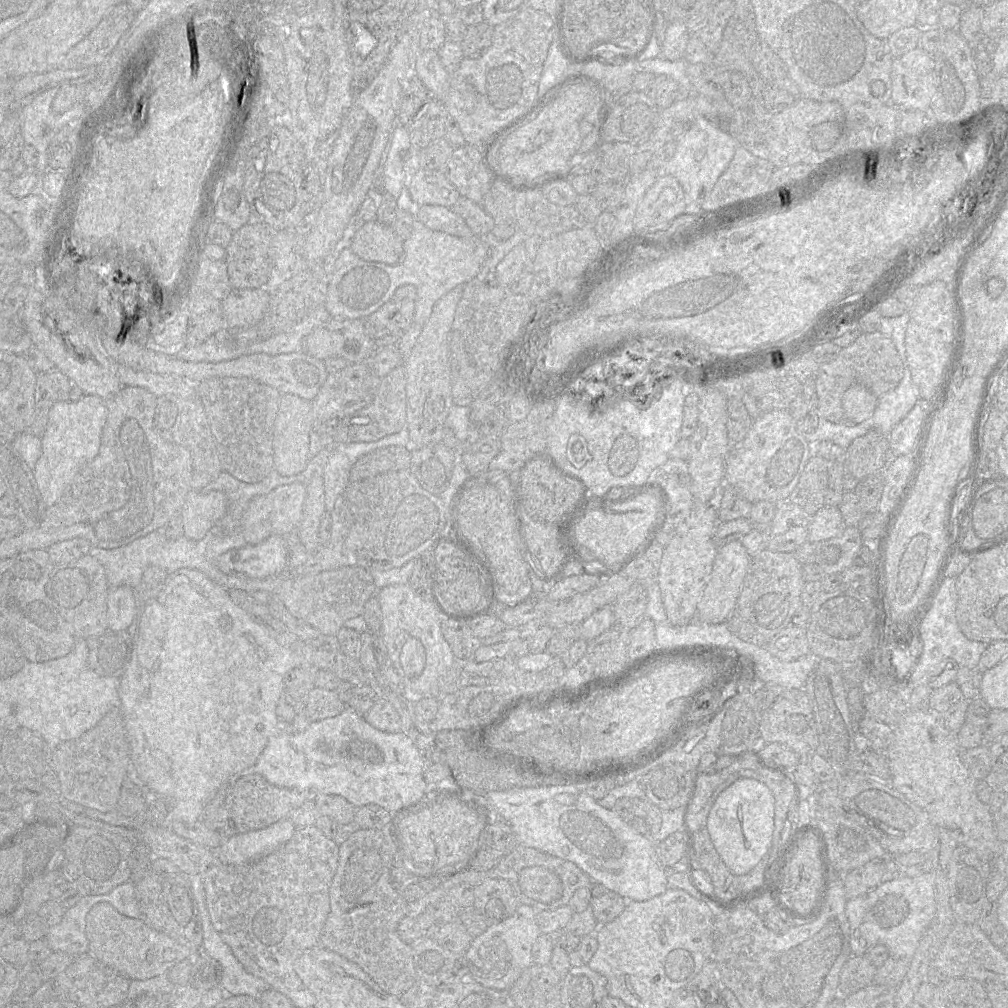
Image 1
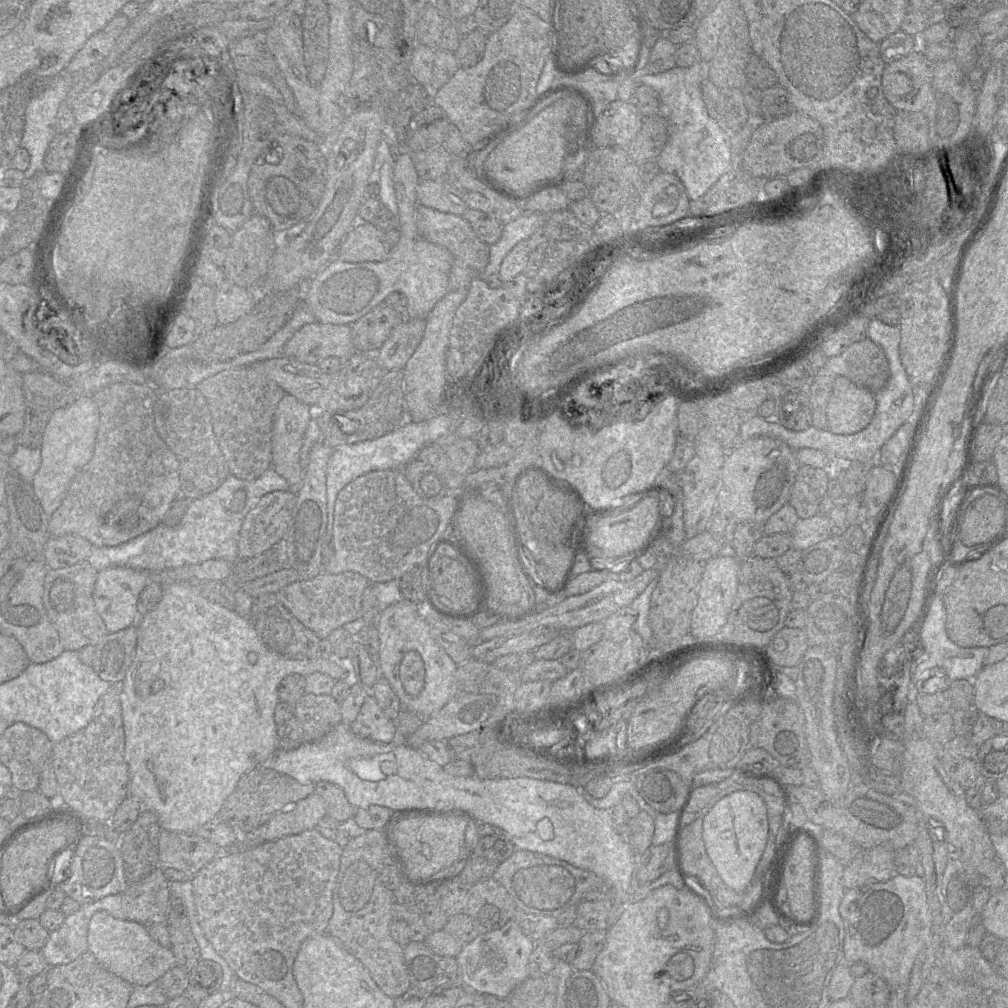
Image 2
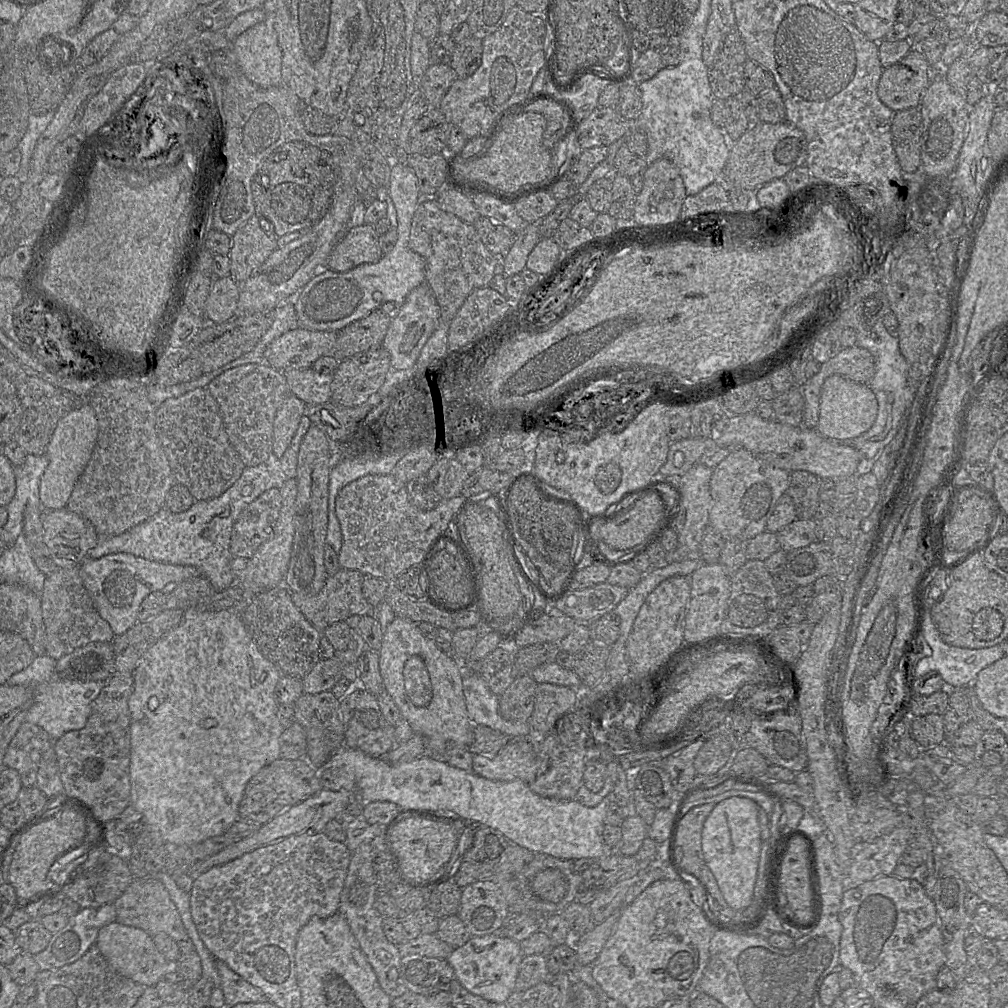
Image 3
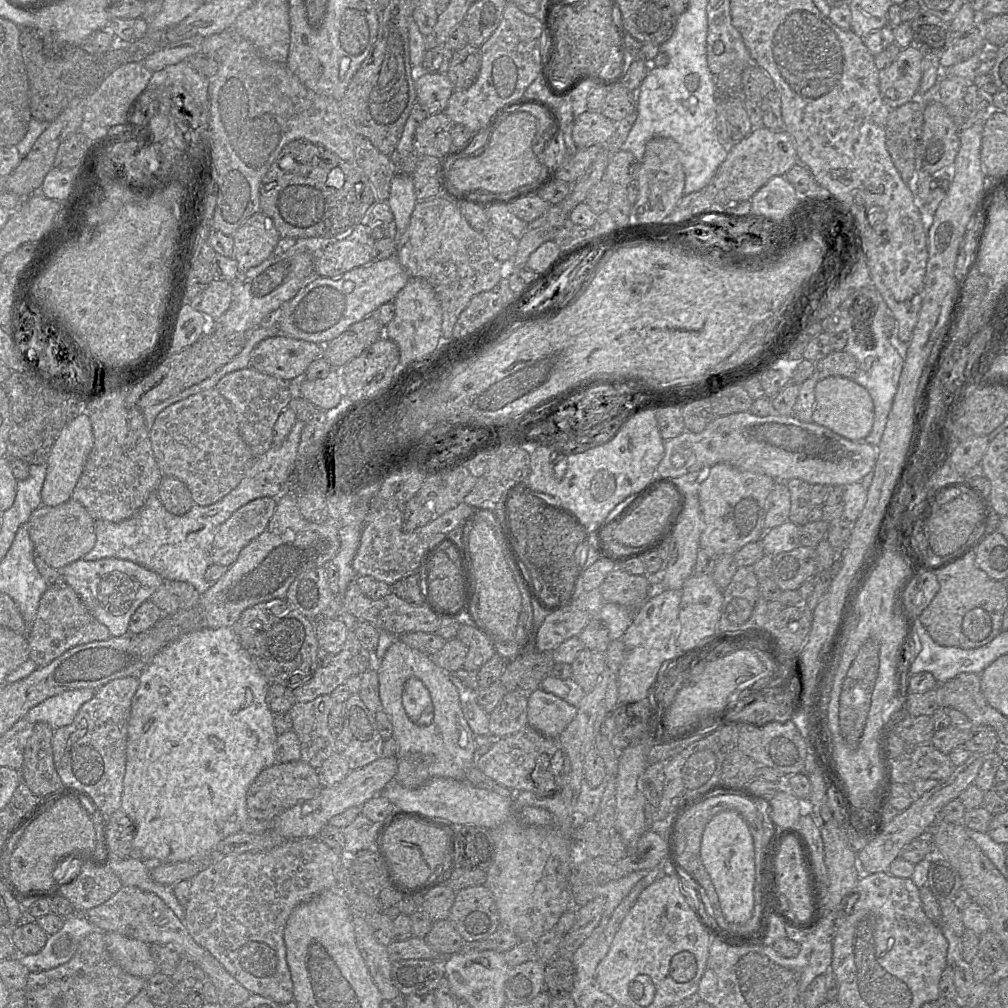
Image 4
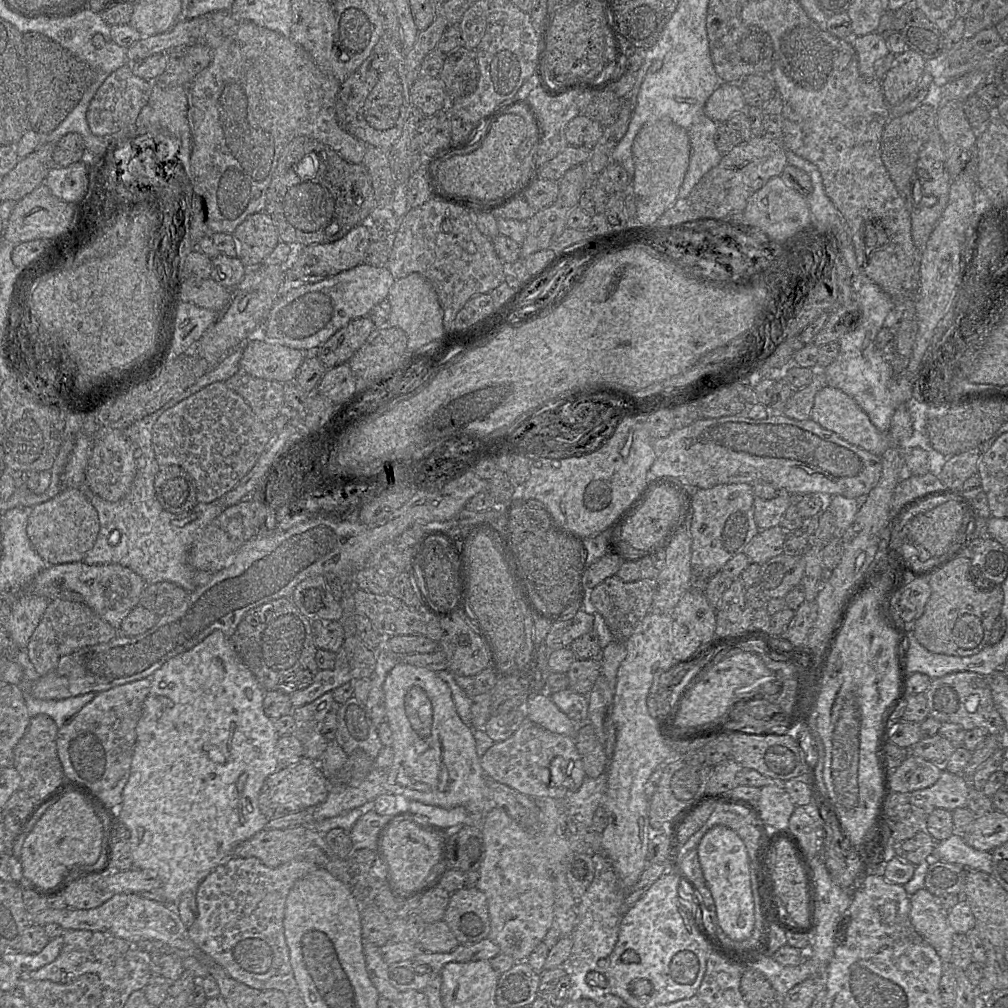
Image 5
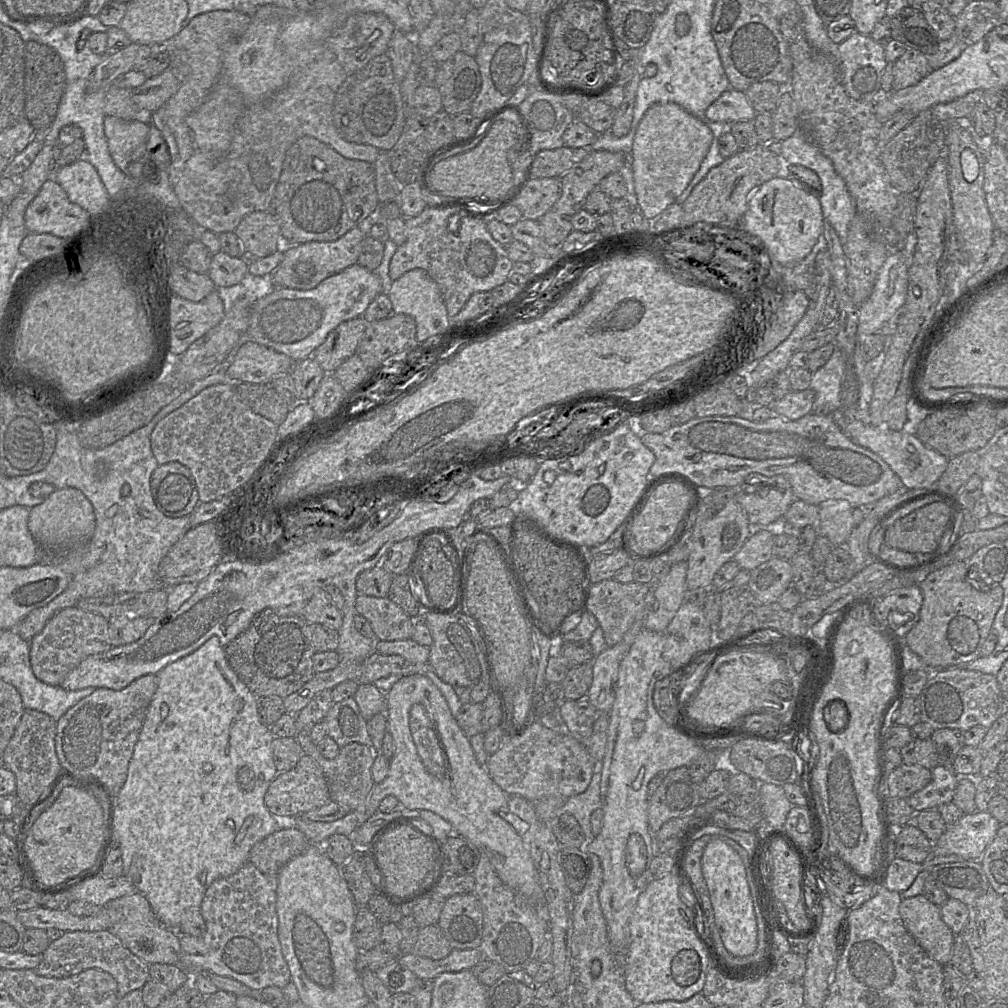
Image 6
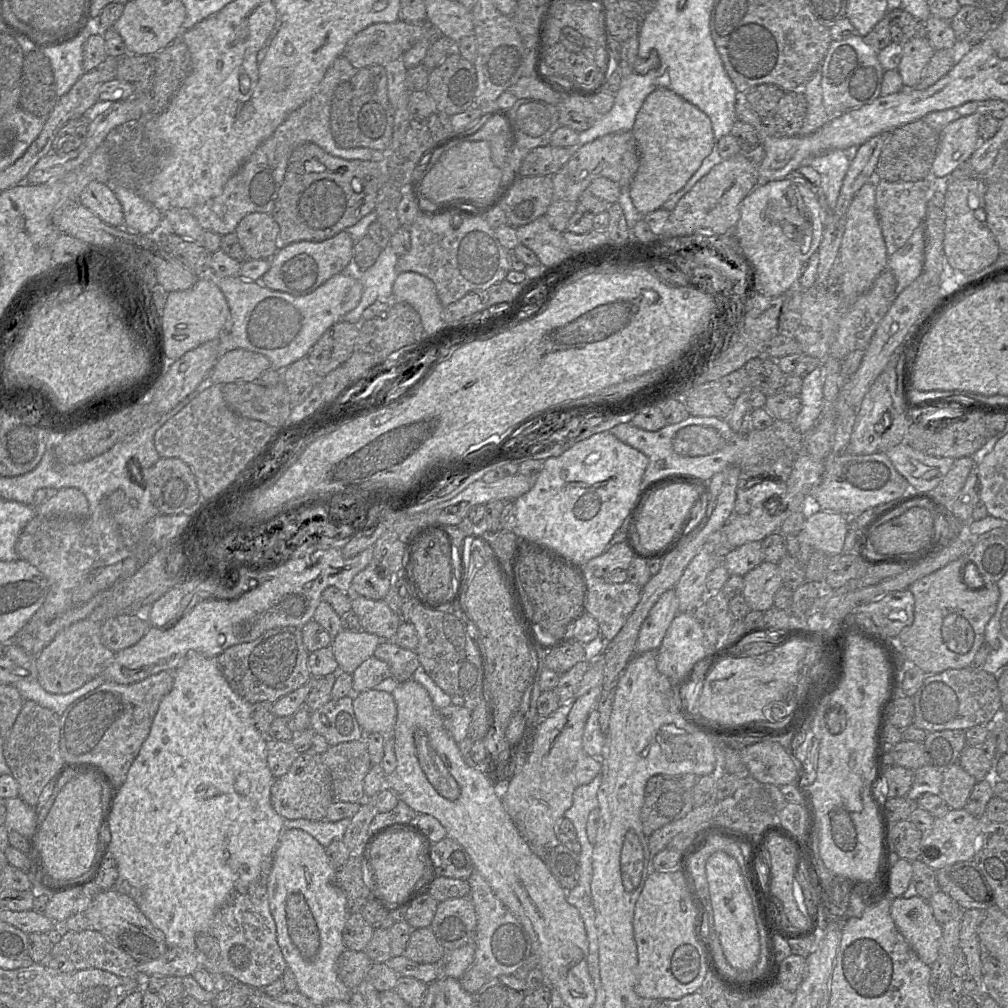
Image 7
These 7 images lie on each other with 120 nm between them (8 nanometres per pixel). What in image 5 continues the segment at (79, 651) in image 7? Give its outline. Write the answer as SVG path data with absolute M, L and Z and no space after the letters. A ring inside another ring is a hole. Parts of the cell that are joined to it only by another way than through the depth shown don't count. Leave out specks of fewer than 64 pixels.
M53 598L49 600L41 621L32 633L26 651L37 673L43 676L57 666L61 657L87 646L107 643L118 635L118 630L96 615L84 602Z

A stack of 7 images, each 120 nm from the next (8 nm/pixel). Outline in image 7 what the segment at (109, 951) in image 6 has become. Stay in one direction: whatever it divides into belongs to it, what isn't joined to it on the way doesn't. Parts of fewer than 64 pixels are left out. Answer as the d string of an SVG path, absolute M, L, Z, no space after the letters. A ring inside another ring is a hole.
M93 929L64 933L60 941L53 944L51 951L41 963L48 968L63 973L95 968L108 971L120 977L142 979L138 971L138 962L121 949L112 945L100 932Z

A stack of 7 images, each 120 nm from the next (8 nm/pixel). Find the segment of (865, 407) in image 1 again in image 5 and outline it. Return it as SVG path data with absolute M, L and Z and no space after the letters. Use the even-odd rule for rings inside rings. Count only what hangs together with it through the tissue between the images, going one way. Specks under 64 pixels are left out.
M829 385L823 387L816 393L810 419L824 429L836 433L852 445L878 456L881 456L889 447L893 446L892 437L888 433L881 433L851 396Z

